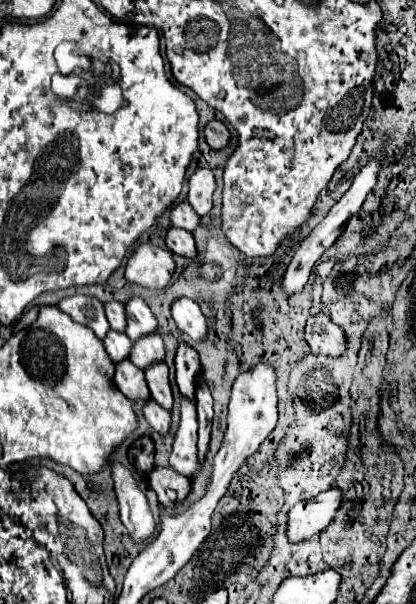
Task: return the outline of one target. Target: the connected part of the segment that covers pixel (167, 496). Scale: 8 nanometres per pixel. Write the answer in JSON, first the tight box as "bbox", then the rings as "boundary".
{"bbox":[149,466,191,508],"boundary":[[[155,466],[155,470],[149,474],[149,486],[157,492],[159,504],[165,508],[173,508],[171,502],[171,494],[175,494],[175,500],[185,500],[191,494],[191,480],[177,474],[173,468],[159,468]]]}

